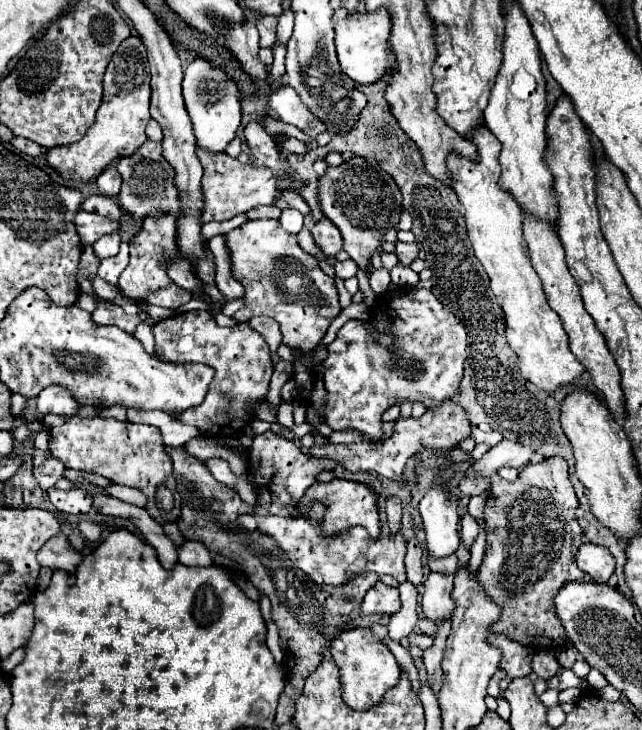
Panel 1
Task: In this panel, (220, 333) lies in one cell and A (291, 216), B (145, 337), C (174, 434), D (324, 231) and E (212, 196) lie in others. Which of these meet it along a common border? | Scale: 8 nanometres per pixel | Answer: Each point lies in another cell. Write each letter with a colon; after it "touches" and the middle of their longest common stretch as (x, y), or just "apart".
A: apart
B: touches (153, 342)
C: touches (190, 424)
D: apart
E: apart

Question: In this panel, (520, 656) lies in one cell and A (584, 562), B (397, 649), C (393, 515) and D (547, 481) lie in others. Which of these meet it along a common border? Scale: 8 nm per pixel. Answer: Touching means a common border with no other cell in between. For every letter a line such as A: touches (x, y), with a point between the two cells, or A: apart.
A: apart
B: apart
C: apart
D: touches (513, 640)

